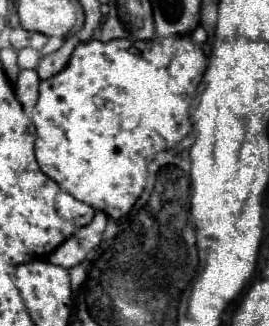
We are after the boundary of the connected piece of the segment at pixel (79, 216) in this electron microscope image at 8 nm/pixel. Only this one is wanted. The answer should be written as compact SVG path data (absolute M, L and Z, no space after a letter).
M59 191L57 195L57 211L63 219L71 221L75 227L83 227L87 223L91 223L95 209L83 201L77 201L73 195L69 195L67 191Z

